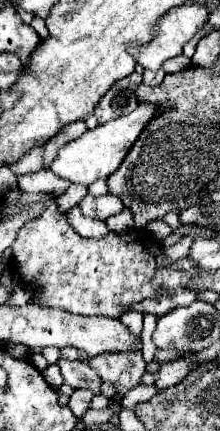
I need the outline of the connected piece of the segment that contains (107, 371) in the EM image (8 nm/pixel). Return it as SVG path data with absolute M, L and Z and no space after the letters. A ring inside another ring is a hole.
M134 348L124 352L104 352L100 356L90 358L88 364L102 376L102 380L112 382L122 394L140 384L140 378L146 372L142 352Z

